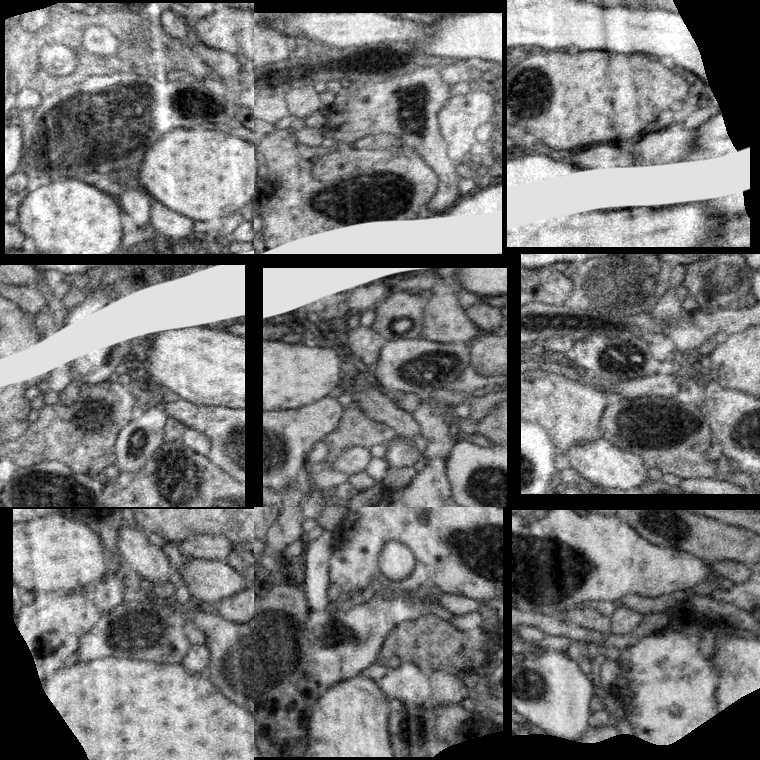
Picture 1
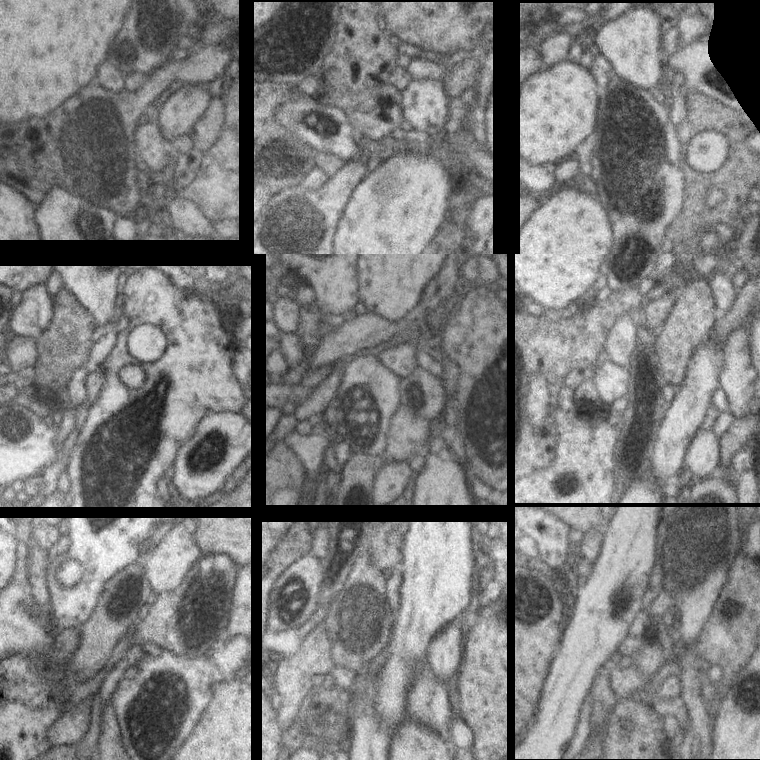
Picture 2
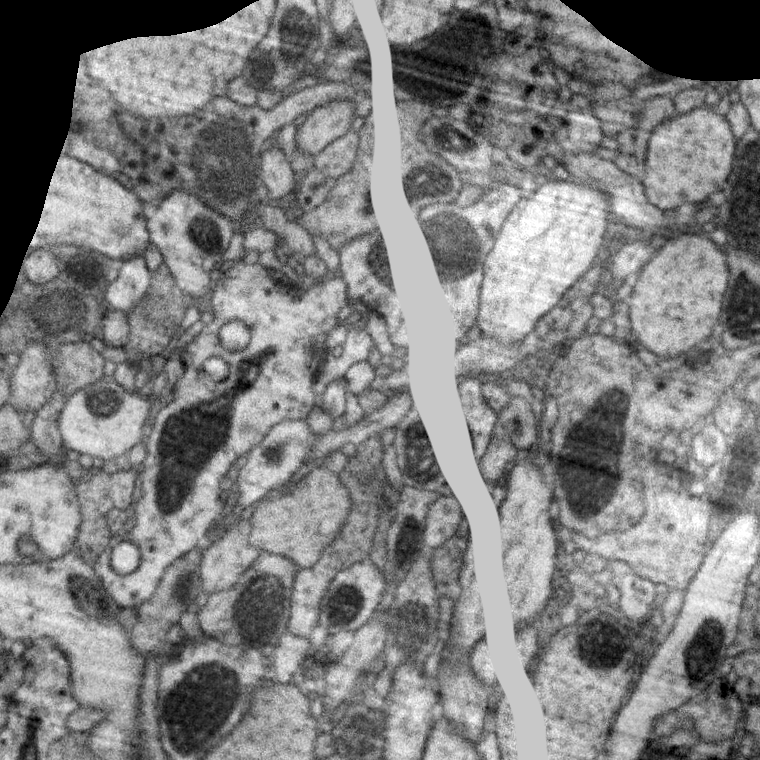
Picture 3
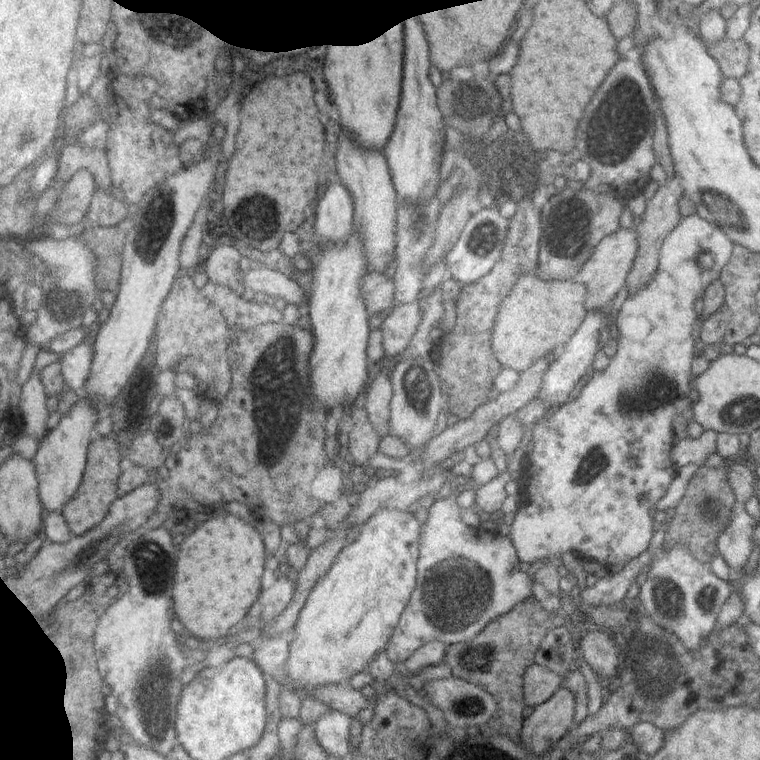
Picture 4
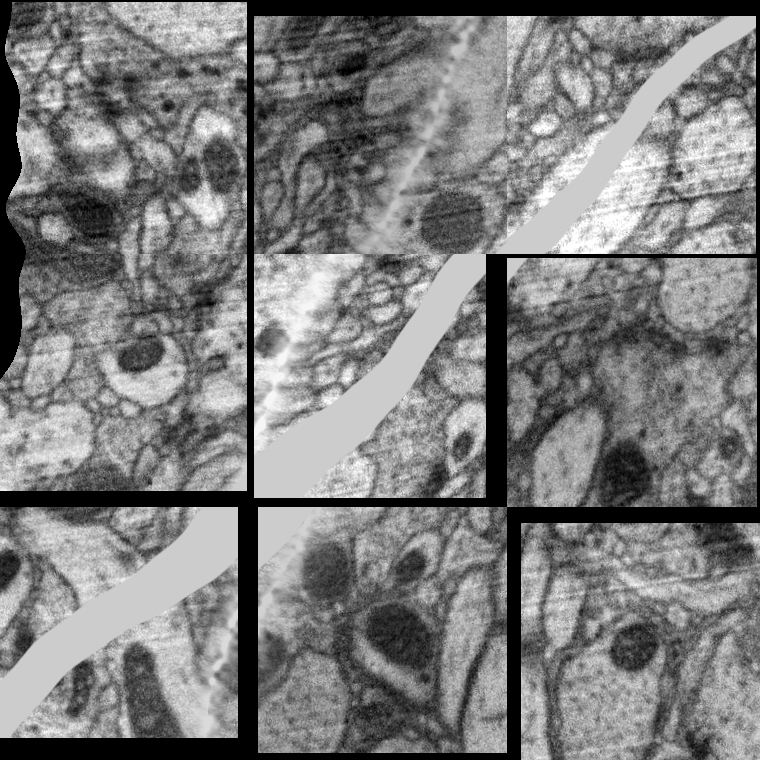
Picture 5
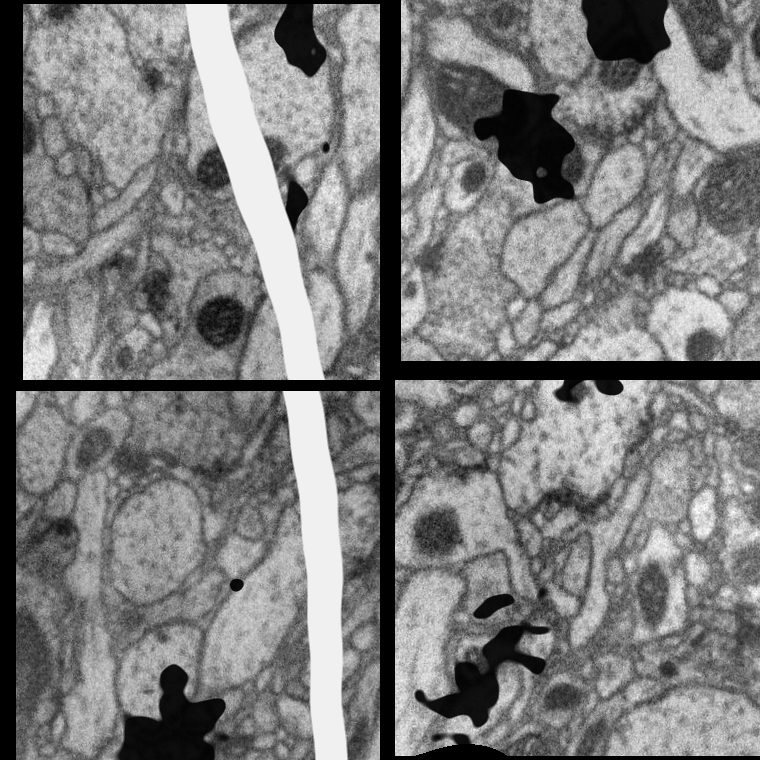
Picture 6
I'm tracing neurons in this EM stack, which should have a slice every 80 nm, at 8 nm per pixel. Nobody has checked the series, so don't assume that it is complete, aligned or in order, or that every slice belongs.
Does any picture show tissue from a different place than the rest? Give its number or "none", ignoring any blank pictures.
none

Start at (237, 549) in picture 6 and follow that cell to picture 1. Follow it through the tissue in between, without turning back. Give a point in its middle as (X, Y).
(170, 222)

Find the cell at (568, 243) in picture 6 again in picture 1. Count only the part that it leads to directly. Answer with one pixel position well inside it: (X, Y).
(569, 411)

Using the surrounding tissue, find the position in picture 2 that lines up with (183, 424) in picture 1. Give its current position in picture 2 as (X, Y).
(332, 178)

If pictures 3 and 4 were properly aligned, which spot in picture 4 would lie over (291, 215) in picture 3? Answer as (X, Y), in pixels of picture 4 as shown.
(580, 619)

